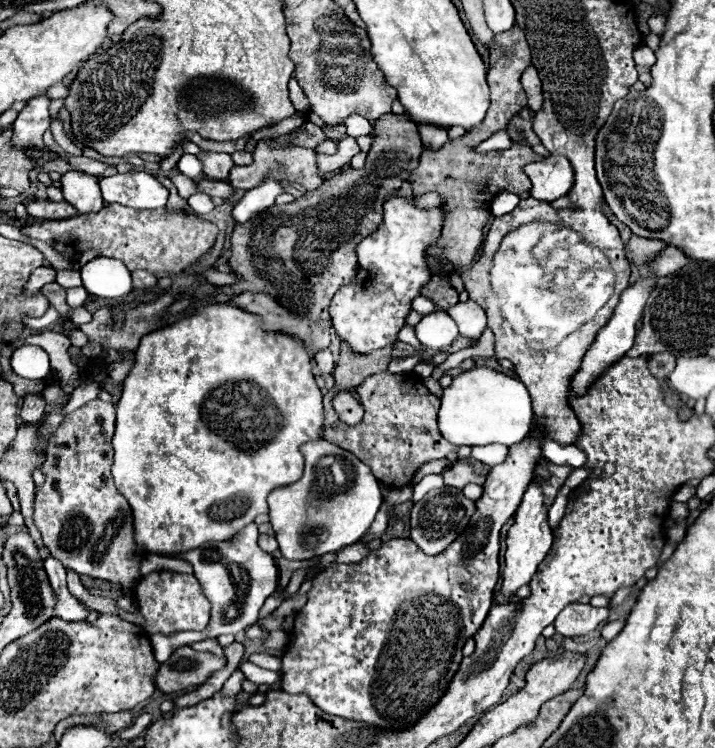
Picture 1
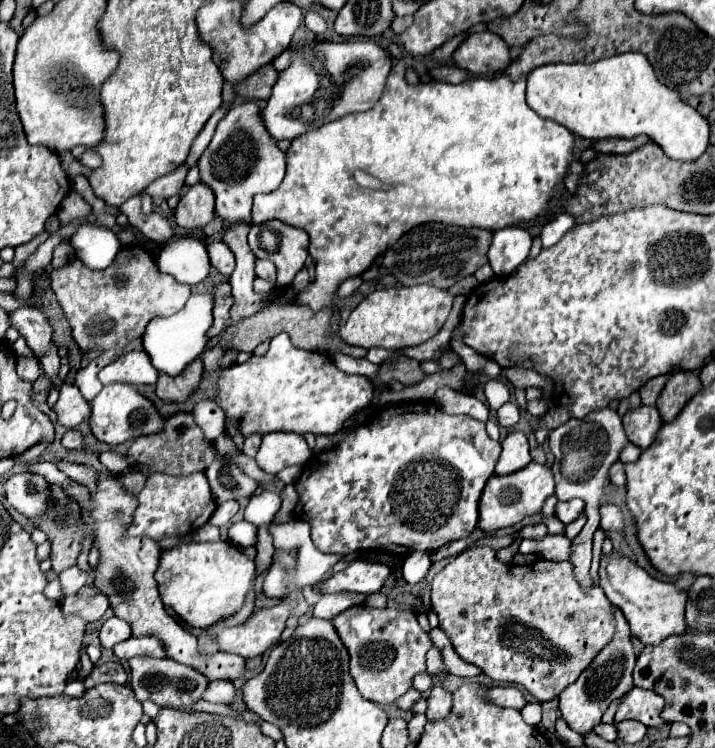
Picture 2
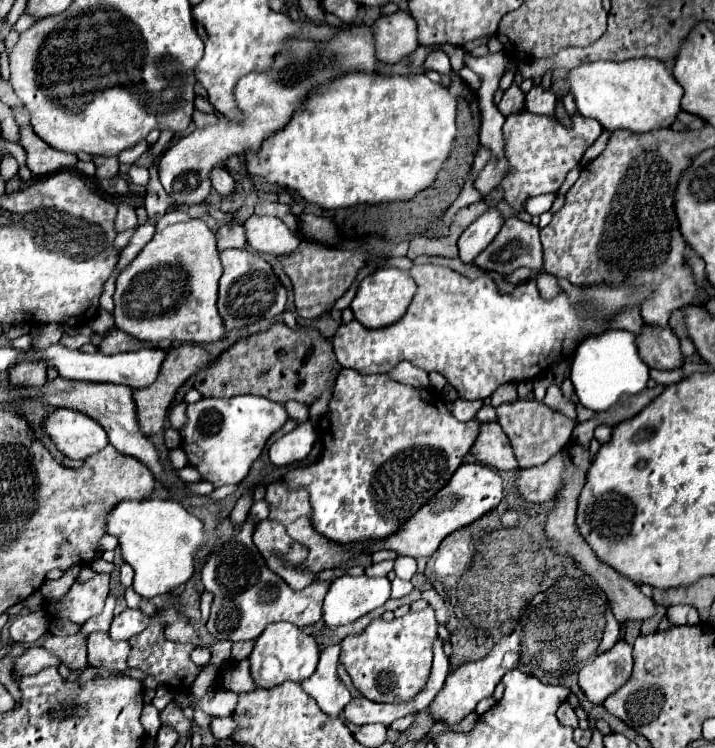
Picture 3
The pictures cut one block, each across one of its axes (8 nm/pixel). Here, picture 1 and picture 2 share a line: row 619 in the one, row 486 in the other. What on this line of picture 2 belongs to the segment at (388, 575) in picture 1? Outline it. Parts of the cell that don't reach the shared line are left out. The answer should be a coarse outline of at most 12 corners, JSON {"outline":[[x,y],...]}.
{"outline":[[430,400],[380,410],[294,486],[326,554],[478,526],[500,442]]}

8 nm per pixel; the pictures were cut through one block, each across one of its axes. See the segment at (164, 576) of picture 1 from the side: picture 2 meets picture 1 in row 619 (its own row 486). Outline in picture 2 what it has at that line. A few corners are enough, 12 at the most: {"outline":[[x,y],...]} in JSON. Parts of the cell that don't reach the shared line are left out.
{"outline":[[154,472],[126,536],[184,538],[216,502],[204,472]]}

